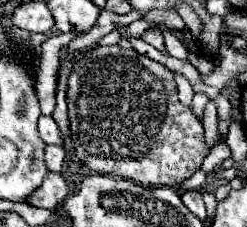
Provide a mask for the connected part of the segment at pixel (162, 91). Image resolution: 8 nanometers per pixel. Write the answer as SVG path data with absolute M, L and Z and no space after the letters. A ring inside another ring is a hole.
M112 45L94 47L76 55L72 73L68 77L66 97L76 157L90 171L140 181L146 187L172 187L178 181L192 177L202 167L204 157L210 153L200 119L190 111L190 107L178 101L172 71L132 49L128 51Z

